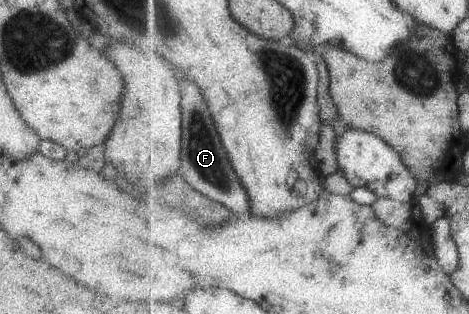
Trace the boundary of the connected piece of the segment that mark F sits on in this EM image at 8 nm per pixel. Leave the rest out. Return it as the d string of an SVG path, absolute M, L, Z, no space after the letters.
M184 115L184 131L182 144L182 174L188 183L202 193L211 197L214 202L226 205L233 214L250 211L252 203L248 191L244 191L244 183L234 171L226 146L222 143L220 133L216 131L212 115Z

